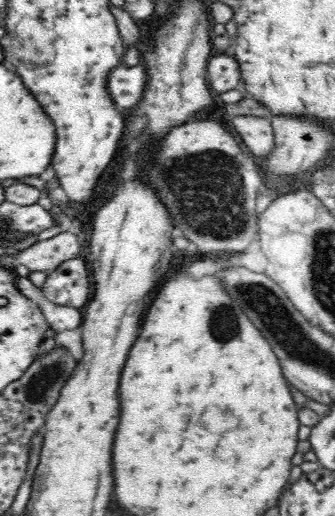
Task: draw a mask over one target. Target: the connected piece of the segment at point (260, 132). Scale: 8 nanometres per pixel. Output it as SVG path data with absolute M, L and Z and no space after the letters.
M235 116L232 123L257 160L274 151L274 130L269 117Z

